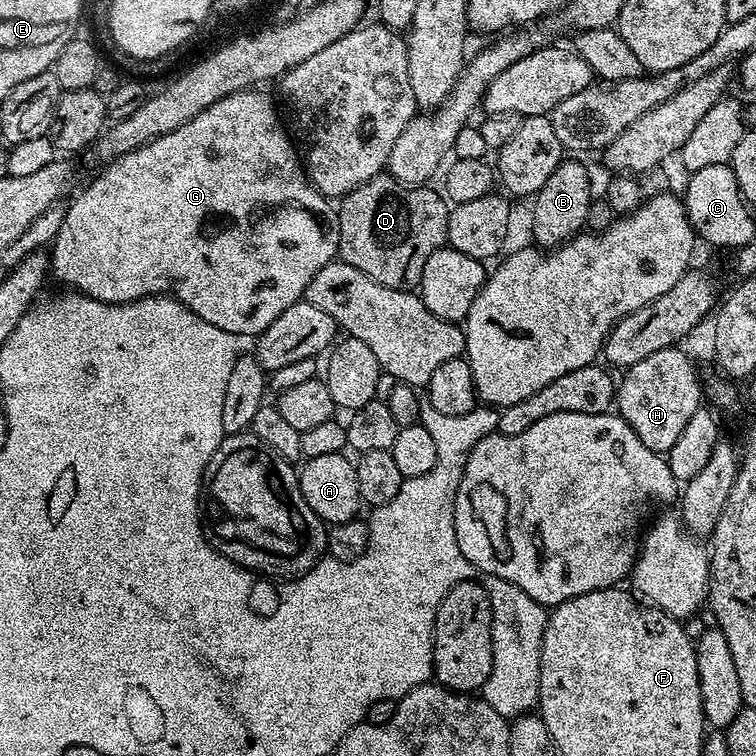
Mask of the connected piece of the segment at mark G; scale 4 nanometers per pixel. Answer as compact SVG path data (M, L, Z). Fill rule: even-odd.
M245 90L235 92L202 110L190 122L170 130L170 134L159 136L141 148L130 150L115 160L105 163L104 169L77 194L72 205L67 205L64 221L58 230L56 239L50 248L50 272L69 289L82 296L100 300L103 304L128 304L131 300L141 300L143 296L171 294L185 304L198 318L210 322L210 326L218 326L218 330L226 330L230 335L243 338L255 338L290 306L297 304L304 295L306 286L310 286L310 278L322 270L322 266L333 263L337 259L340 246L339 231L327 232L324 223L328 220L329 201L313 187L306 175L302 156L296 153L284 124L280 121L280 112L276 104L264 90Z

